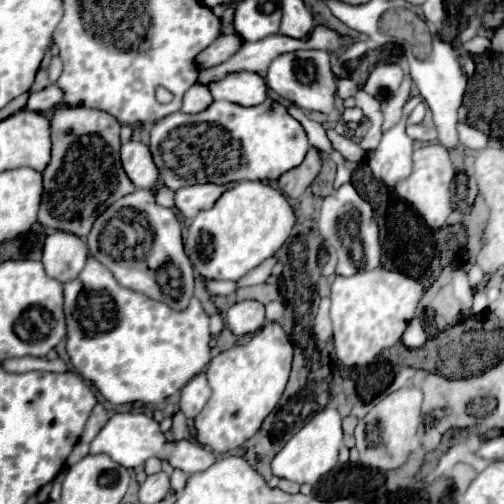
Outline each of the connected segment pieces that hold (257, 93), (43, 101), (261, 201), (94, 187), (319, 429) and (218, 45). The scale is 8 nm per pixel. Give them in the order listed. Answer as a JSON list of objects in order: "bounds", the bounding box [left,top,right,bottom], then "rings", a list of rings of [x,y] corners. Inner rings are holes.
[{"bounds":[210,72,268,106],"rings":[[[250,72],[226,76],[226,80],[220,80],[218,84],[210,84],[210,92],[214,100],[228,100],[240,106],[262,104],[268,96],[266,82],[258,74],[250,74]]]},{"bounds":[26,86,62,112],"rings":[[[48,86],[44,88],[42,92],[34,92],[28,96],[28,102],[26,102],[26,108],[28,110],[34,110],[34,112],[46,112],[46,110],[52,110],[60,104],[62,100],[62,92],[58,86]]]},{"bounds":[186,180,294,280],"rings":[[[242,180],[222,192],[210,210],[202,210],[186,234],[186,254],[202,278],[238,280],[266,258],[274,256],[288,240],[294,226],[294,212],[286,198],[264,182]]]},{"bounds":[38,106,132,236],"rings":[[[58,106],[52,116],[52,160],[44,176],[44,194],[38,212],[38,222],[48,230],[70,232],[76,236],[88,236],[94,220],[110,208],[116,200],[132,194],[132,182],[126,172],[112,172],[112,166],[120,166],[114,156],[120,152],[120,122],[100,110],[90,110],[82,106]]]},{"bounds":[272,408,342,486],"rings":[[[324,408],[318,412],[298,434],[294,434],[286,446],[272,460],[272,472],[280,478],[314,486],[326,472],[338,464],[338,450],[342,446],[342,420],[338,410]]]},{"bounds":[198,34,242,70],"rings":[[[222,34],[214,44],[210,44],[210,48],[198,54],[200,70],[226,62],[234,52],[238,52],[240,46],[242,46],[242,38],[238,34],[228,34],[228,36]]]}]

